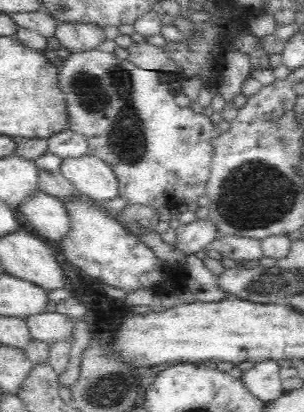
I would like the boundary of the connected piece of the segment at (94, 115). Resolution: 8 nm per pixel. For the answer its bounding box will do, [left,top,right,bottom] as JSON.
[59,49,222,209]

